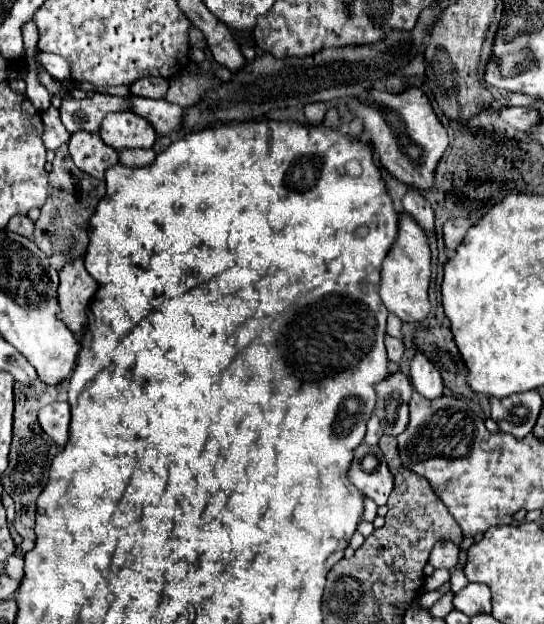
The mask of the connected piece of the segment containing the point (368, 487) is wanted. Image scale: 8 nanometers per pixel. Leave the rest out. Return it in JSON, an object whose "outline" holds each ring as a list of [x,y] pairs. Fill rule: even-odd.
{"outline":[[[362,443],[362,445],[354,451],[354,461],[352,461],[352,467],[350,467],[350,481],[352,481],[366,497],[370,497],[376,505],[386,505],[388,495],[390,495],[392,489],[394,489],[394,475],[390,473],[388,463],[384,461],[384,455],[382,455],[380,447],[370,447],[370,445],[364,445],[364,443]],[[368,453],[374,453],[374,455],[380,457],[380,465],[378,465],[372,473],[362,471],[362,467],[360,467],[364,455],[368,455]]]}

